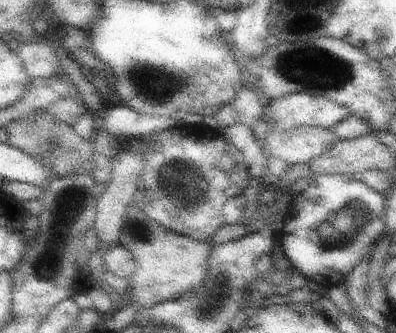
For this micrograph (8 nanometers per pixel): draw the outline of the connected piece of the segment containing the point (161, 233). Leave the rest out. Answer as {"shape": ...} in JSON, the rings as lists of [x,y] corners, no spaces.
{"shape":[[[131,205],[125,213],[121,247],[125,247],[137,263],[135,273],[129,279],[129,291],[131,291],[131,301],[139,305],[139,311],[153,309],[155,305],[165,301],[177,301],[183,293],[201,289],[211,257],[211,247],[207,243],[183,237],[175,231],[157,225],[153,219],[149,219],[143,213],[143,209],[135,205]]]}

